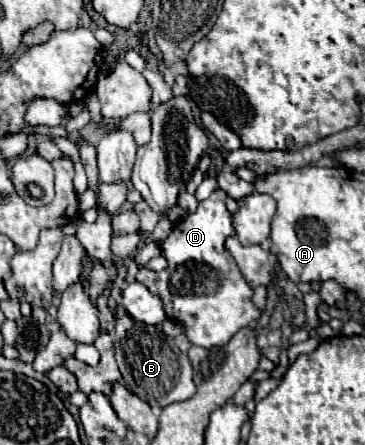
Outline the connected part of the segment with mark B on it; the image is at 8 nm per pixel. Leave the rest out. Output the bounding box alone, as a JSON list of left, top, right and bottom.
[115,314,195,408]

